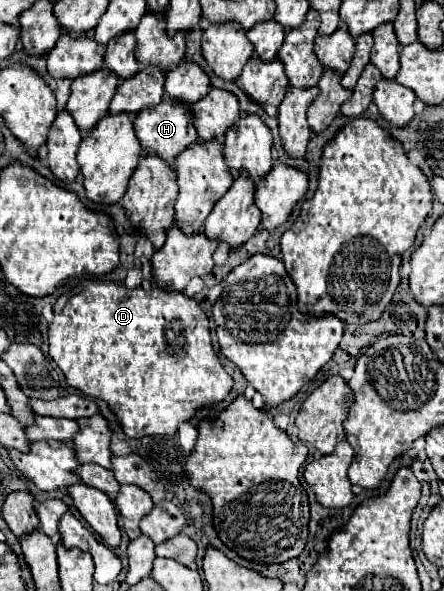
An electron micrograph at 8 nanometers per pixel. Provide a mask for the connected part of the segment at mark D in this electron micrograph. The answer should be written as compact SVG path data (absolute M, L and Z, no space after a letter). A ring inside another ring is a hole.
M81 280L79 286L77 286L77 292L73 296L61 296L57 298L55 306L53 306L53 312L55 312L55 320L53 324L49 326L49 356L55 360L55 364L63 370L65 374L65 380L71 388L77 388L81 390L85 396L91 396L91 398L101 398L107 402L107 406L111 408L111 412L117 416L123 432L129 436L129 438L143 438L143 436L171 436L177 432L179 424L181 422L189 422L197 410L205 408L205 406L213 406L213 404L219 404L233 388L233 378L223 370L221 366L221 360L219 356L215 354L213 350L213 344L211 344L211 334L209 334L209 320L205 316L205 312L199 308L199 304L193 300L193 298L187 298L185 294L181 292L175 292L175 294L169 294L169 292L163 292L161 288L151 288L151 290L145 290L145 288L125 288L125 286L119 286L115 282L105 282L105 280Z

